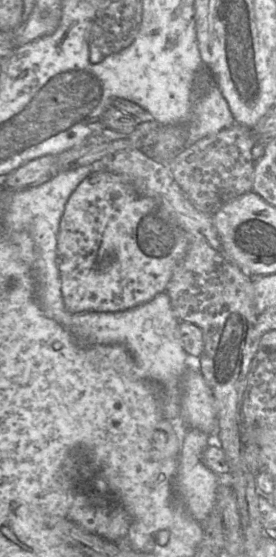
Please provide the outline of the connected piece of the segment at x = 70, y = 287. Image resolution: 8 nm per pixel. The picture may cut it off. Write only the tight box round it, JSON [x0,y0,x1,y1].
[57,170,187,314]

